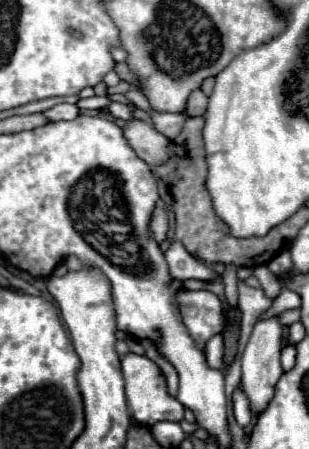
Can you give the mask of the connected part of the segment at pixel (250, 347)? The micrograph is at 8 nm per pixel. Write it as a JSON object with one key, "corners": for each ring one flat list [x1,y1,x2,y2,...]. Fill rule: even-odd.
{"corners":[[277,317,267,319,267,321,257,321,253,335,243,351,243,375,241,375,241,389,247,395,249,403,251,403,251,413,259,415,267,409,269,401,275,395,275,383,277,379,283,375,281,369,281,361,279,361,279,353,281,353,281,323]]}

